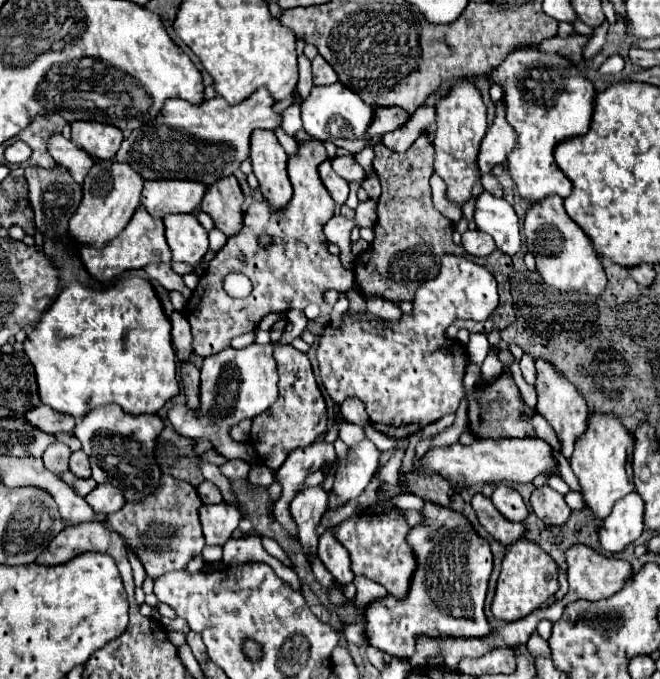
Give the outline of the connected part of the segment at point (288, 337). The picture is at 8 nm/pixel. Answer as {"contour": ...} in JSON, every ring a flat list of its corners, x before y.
{"contour":[[297,309,286,311,285,319,292,323,293,329,290,332,283,332,281,342,292,342,294,338,303,333,305,327,307,326,308,320,303,311]]}

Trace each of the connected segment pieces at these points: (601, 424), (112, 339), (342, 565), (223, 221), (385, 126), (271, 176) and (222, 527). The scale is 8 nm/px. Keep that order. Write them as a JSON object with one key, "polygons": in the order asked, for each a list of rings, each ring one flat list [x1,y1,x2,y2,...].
{"polygons":[[[591,414,585,436,577,440,577,448,569,462,579,480,587,508,591,508,599,520,605,520,609,516,613,504,619,498,635,490,631,468,633,444,635,440,625,432,625,428,621,428,621,422,613,420,611,416,597,416,597,414]],[[137,276,113,280,107,288,93,290,79,282,61,290,51,308,27,334,23,350,37,376,39,398,55,412,81,420,93,408,117,404,127,414,155,414,169,398,179,394,175,354,171,348,171,324,163,314,153,286]],[[335,526,327,528,319,538,319,558,327,566,327,570,333,574,333,578,339,584,353,582,353,570,351,570,351,556,345,550,345,546,335,538]],[[227,176,207,186,201,210,213,218,219,230,223,230,227,236,233,236,241,228,241,204,243,192,239,188,239,182,235,176]],[[375,106,373,108,373,120,371,120,371,124,369,124,367,132,365,132,365,138,369,138,369,140,379,138,381,134,399,128,407,118,409,116,397,106,387,106,387,108]],[[273,130,253,132,251,164,265,200,269,200,273,208,283,208,293,192,287,176,287,154]],[[221,502,221,504,203,506,199,510,199,518,201,518,205,542,223,546,231,538,233,530,239,526,241,512,235,506]]]}

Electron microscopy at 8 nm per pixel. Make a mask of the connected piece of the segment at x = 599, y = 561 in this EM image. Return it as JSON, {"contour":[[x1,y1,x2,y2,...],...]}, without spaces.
{"contour":[[573,544,567,552,565,552,565,558,567,558,567,576,569,576,569,592,561,598,561,600,555,600,549,608,539,608,537,614,541,618,547,618,553,622,553,616,559,618,561,612,565,610,565,604,571,604,571,602,577,602,577,600,601,600,601,598,609,598,611,594,615,594,621,584,633,574,631,570,631,564,625,562,625,560,617,560,617,558,611,558,603,552,597,552,595,548,591,546,585,546,585,544]]}

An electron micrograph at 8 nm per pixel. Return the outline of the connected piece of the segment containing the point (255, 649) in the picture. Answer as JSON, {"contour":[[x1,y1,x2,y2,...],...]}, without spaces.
{"contour":[[245,640,241,648,243,648,243,652,245,652,253,662,257,662,257,660,261,658,261,644,257,644,255,640]]}

